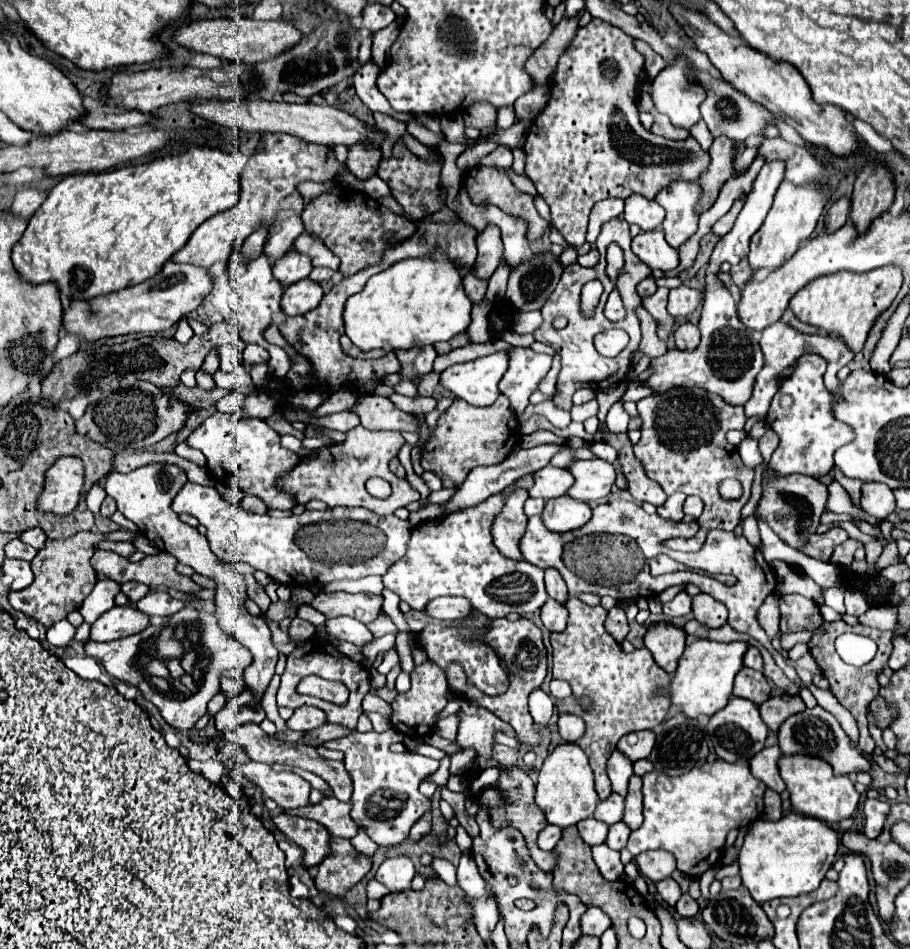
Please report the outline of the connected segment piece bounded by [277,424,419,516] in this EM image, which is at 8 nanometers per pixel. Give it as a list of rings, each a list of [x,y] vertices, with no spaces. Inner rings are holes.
[[[307,424],[305,428],[307,438],[325,438],[329,444],[313,450],[309,456],[301,456],[301,462],[289,470],[289,474],[281,474],[277,478],[277,488],[285,490],[287,494],[293,494],[293,500],[297,504],[307,504],[309,500],[321,500],[329,508],[335,506],[363,506],[367,510],[373,510],[379,516],[393,514],[397,508],[407,506],[409,502],[415,502],[419,498],[419,492],[415,492],[407,480],[397,478],[389,470],[389,462],[399,454],[401,446],[405,444],[401,432],[369,432],[363,426],[357,426],[345,434],[343,442],[333,442],[331,436],[323,434],[323,426]],[[371,476],[385,478],[393,494],[385,500],[377,500],[365,492],[365,482]]]

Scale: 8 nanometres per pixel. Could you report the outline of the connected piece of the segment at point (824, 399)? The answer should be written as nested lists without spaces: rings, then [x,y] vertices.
[[[805,354],[793,368],[793,374],[783,380],[777,394],[773,396],[773,402],[767,412],[767,426],[779,434],[779,446],[775,448],[775,458],[769,460],[769,466],[779,474],[807,474],[813,478],[825,476],[833,470],[833,454],[837,448],[853,442],[853,428],[845,426],[845,422],[833,418],[833,406],[837,402],[837,396],[833,396],[822,382],[827,363],[817,354]]]

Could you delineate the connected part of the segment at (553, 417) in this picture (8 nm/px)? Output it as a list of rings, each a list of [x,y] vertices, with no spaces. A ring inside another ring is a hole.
[[[547,400],[547,402],[541,402],[541,404],[537,404],[537,406],[527,406],[525,408],[525,412],[519,416],[519,422],[523,424],[523,422],[527,422],[531,416],[535,416],[535,414],[541,414],[541,416],[545,416],[555,428],[559,428],[559,430],[563,430],[563,428],[567,428],[569,424],[571,424],[571,416],[567,414],[567,412],[563,412],[563,410],[559,410],[551,400]]]

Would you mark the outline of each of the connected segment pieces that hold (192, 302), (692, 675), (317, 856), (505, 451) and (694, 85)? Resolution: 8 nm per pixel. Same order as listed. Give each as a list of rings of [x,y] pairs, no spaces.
[[[169,260],[159,274],[137,286],[129,286],[125,290],[93,298],[91,302],[71,302],[69,310],[63,312],[63,328],[71,334],[83,336],[89,342],[131,332],[161,332],[177,324],[179,318],[183,318],[185,314],[197,310],[211,290],[213,278],[209,276],[207,268],[193,264],[177,264]]]
[[[695,640],[689,644],[679,658],[679,666],[675,676],[671,678],[669,694],[671,702],[679,704],[689,718],[697,718],[699,714],[715,714],[721,710],[733,692],[733,678],[743,668],[743,656],[749,648],[747,642],[715,642],[715,640]]]
[[[287,814],[273,816],[273,822],[291,842],[303,848],[303,864],[307,868],[321,864],[329,854],[329,832],[323,824]]]
[[[503,394],[495,404],[485,408],[477,408],[467,404],[465,400],[455,398],[453,404],[441,414],[433,438],[423,446],[421,466],[437,474],[443,482],[443,488],[459,488],[471,468],[503,462],[513,452],[517,438],[519,422],[509,406],[509,398],[505,398]]]
[[[677,56],[651,82],[651,100],[655,104],[655,110],[669,116],[673,126],[681,126],[685,130],[691,130],[699,122],[699,118],[701,118],[699,104],[705,100],[705,88],[701,86],[701,82],[689,78],[689,70],[691,70],[689,58],[687,56]]]

